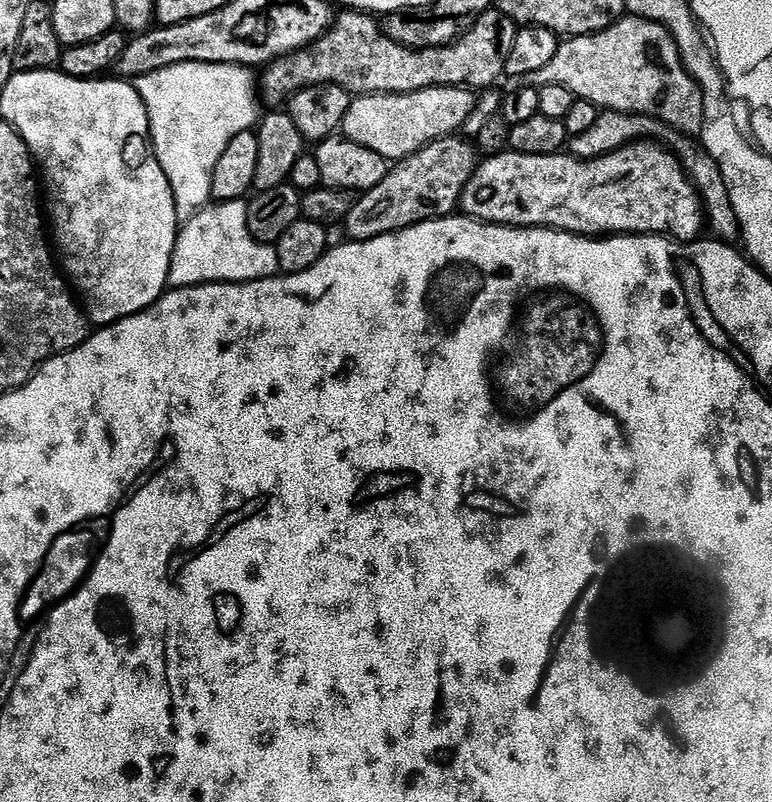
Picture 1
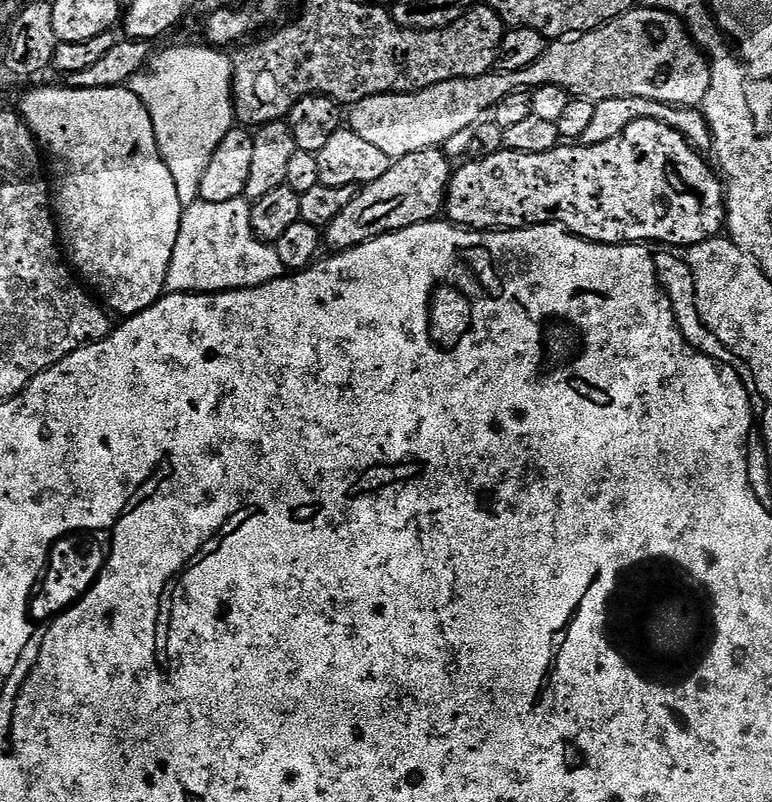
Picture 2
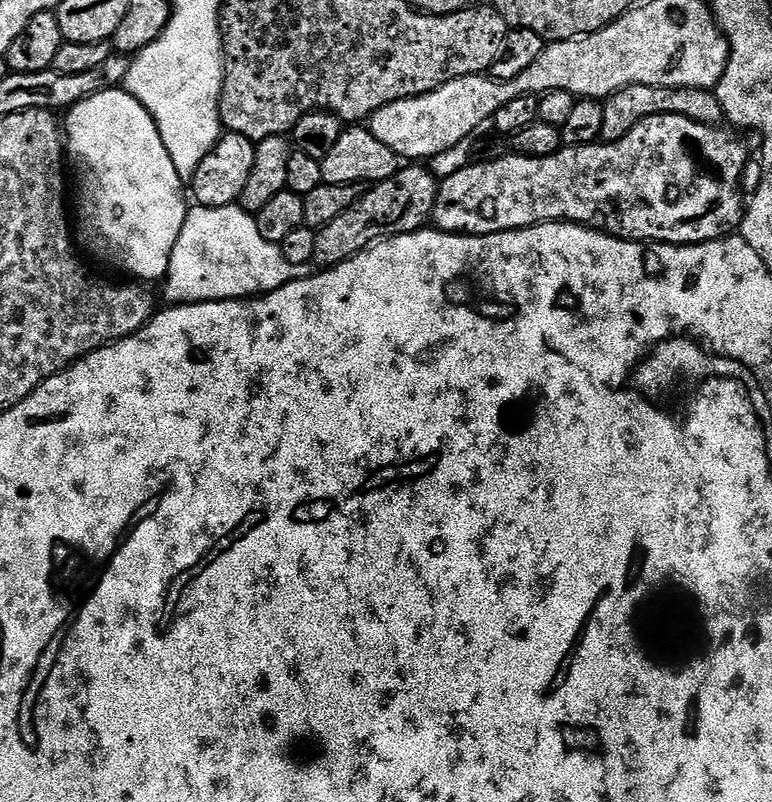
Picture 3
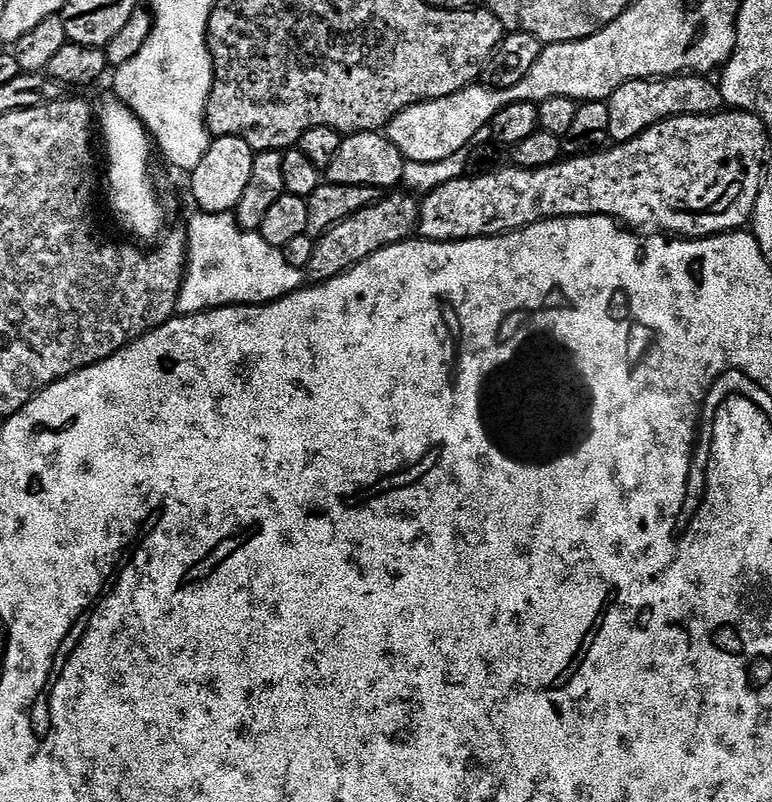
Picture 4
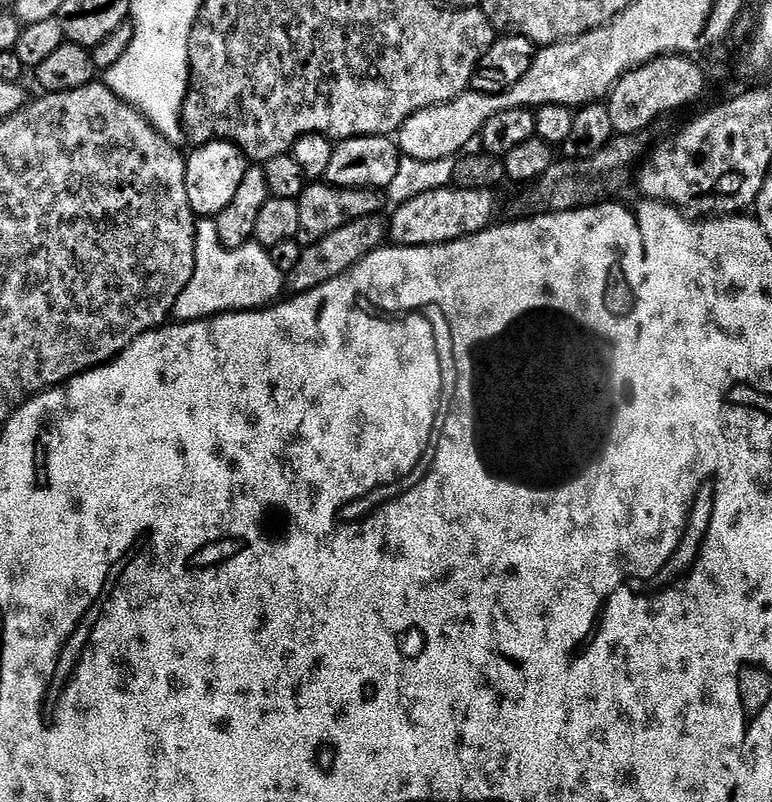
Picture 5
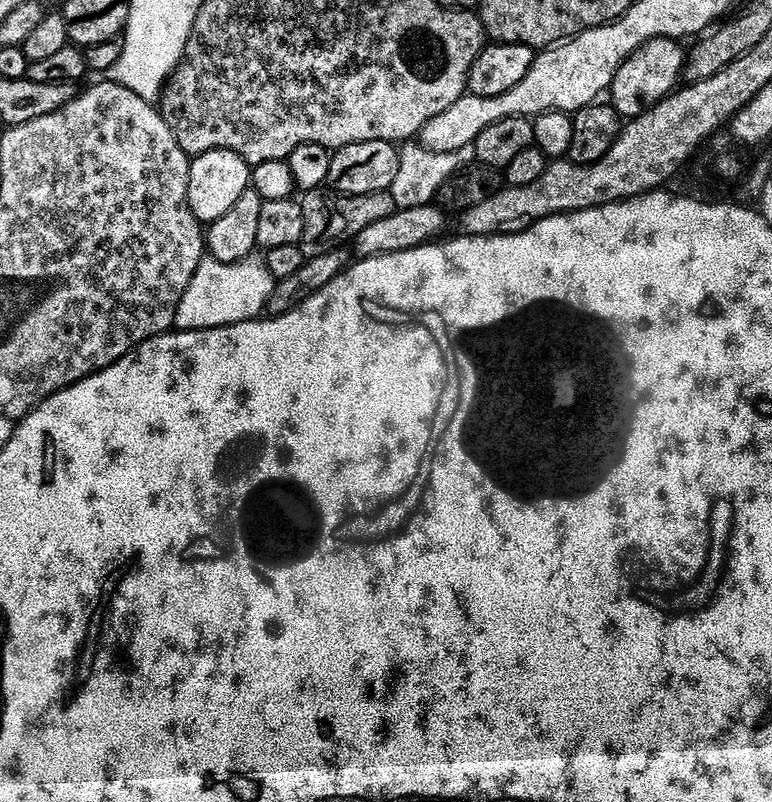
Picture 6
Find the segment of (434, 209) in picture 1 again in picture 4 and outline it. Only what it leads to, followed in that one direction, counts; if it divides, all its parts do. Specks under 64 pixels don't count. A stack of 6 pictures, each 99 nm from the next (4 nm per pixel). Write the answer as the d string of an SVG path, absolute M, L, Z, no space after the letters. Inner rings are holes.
M392 190L368 208L358 210L349 220L335 224L316 240L314 254L310 254L310 262L306 276L312 284L325 284L327 280L341 276L356 264L361 264L378 250L401 244L417 231L416 222L420 217L420 200L404 190Z

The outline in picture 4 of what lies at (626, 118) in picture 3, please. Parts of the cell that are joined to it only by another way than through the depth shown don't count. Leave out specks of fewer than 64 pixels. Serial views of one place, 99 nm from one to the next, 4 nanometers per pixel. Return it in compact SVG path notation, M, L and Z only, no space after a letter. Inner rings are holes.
M704 74L658 76L651 80L627 80L622 86L618 86L618 90L612 92L606 103L610 110L608 138L609 141L616 144L624 144L627 140L634 139L638 134L645 132L647 128L661 124L663 120L669 120L671 116L710 116L725 107L719 83Z

